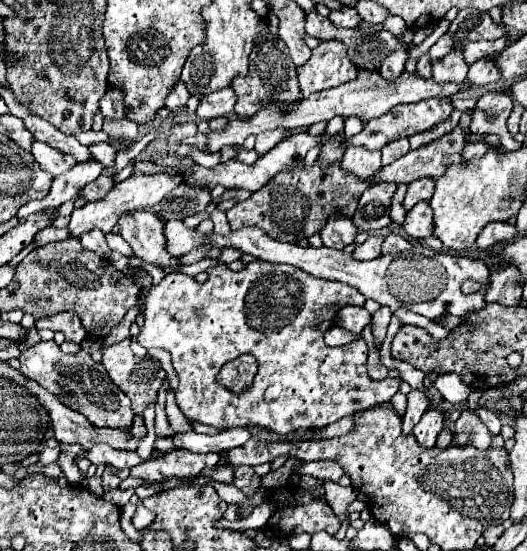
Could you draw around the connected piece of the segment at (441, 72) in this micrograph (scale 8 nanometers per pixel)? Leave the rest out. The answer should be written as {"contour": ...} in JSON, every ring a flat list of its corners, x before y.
{"contour":[[452,51,446,57,442,57,440,61,432,63,432,71,434,71,432,79,436,83,440,83,440,85,450,83,450,81,464,83,464,79,466,79,466,67,468,67,468,63,464,61,464,57,460,53]]}

